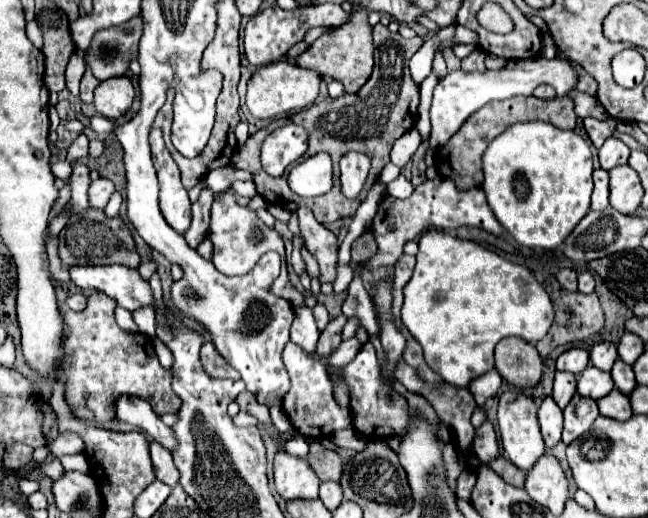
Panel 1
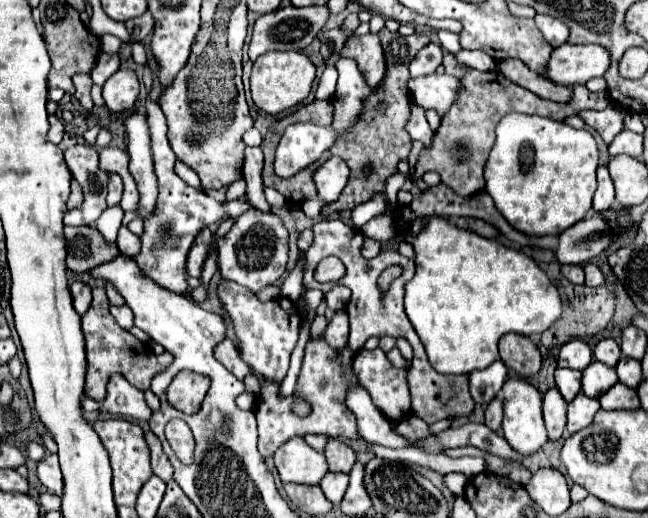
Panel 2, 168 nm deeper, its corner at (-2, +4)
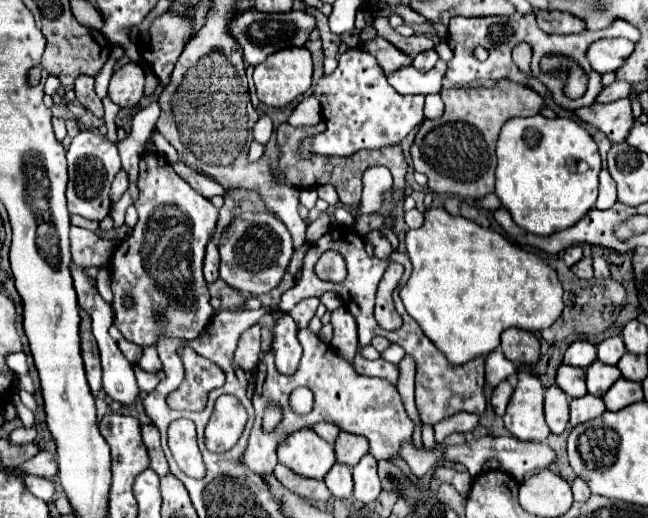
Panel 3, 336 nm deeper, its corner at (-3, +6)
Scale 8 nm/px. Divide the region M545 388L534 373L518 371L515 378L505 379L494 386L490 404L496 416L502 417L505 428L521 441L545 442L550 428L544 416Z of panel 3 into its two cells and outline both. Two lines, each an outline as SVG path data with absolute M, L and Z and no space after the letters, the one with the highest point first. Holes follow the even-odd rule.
M518 371L514 392L502 420L505 428L521 441L545 442L550 428L544 416L545 388L534 373Z
M513 378L505 379L499 382L498 386L494 386L494 390L490 399L490 404L494 409L496 416L503 417L511 396L514 392Z

